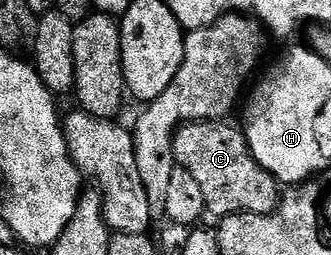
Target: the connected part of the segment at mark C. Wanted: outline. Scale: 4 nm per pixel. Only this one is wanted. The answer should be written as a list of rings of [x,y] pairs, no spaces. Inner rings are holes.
[[[224,120],[184,123],[172,137],[176,165],[198,180],[209,215],[221,219],[231,214],[273,214],[282,201],[281,183],[254,160],[243,129],[228,124]]]

